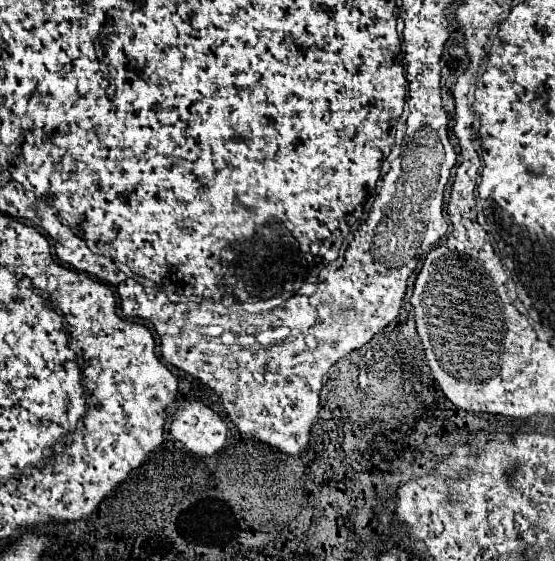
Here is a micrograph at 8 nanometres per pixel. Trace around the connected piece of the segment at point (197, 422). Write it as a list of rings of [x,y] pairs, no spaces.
[[[185,402],[181,410],[173,412],[171,434],[189,452],[197,456],[213,456],[225,446],[225,422],[203,402]]]

